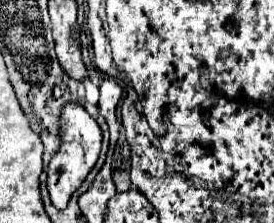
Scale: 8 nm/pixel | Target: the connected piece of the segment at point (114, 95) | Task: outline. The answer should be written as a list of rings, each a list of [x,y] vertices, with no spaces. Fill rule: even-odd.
[[[105,77],[99,85],[101,89],[101,97],[99,97],[99,111],[103,113],[105,121],[109,123],[109,127],[117,127],[117,119],[115,119],[115,109],[117,109],[117,103],[119,99],[123,97],[123,89],[121,85],[111,79],[111,77]]]

